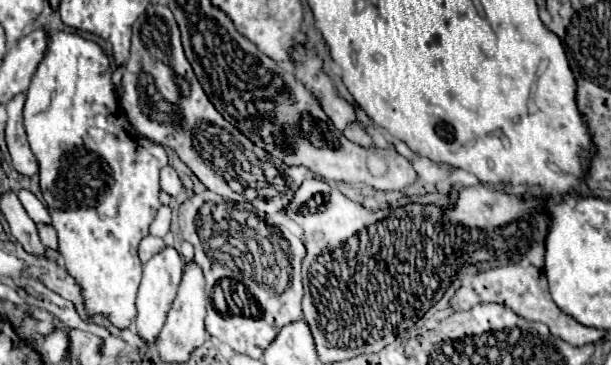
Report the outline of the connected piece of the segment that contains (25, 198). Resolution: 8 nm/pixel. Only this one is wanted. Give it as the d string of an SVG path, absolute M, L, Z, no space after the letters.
M19 190L19 200L21 204L25 206L27 214L33 218L35 224L51 224L51 216L49 216L49 210L45 208L43 202L39 202L29 190Z

